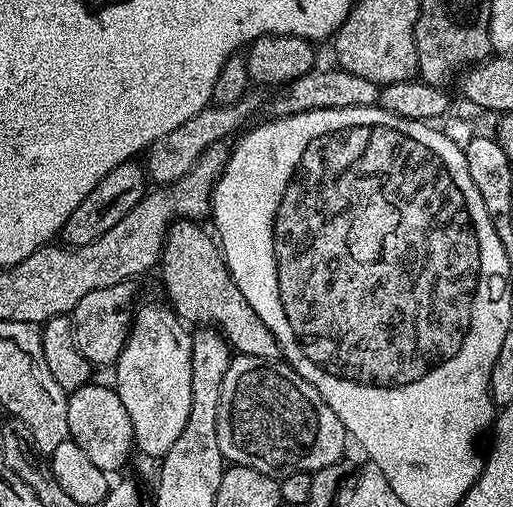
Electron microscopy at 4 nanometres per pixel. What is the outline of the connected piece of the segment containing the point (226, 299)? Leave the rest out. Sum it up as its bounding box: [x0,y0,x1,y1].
[158,220,281,359]

